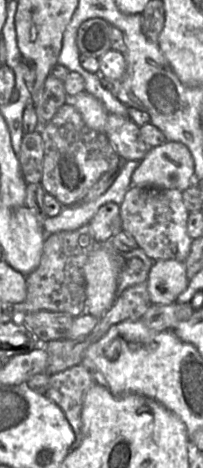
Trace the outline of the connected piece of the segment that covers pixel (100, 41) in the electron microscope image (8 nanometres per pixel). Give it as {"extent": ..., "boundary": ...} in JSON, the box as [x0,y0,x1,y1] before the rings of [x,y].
{"extent":[76,18,110,59],"boundary":[[[100,18],[84,21],[78,28],[76,37],[79,54],[98,59],[110,50],[109,25]]]}

